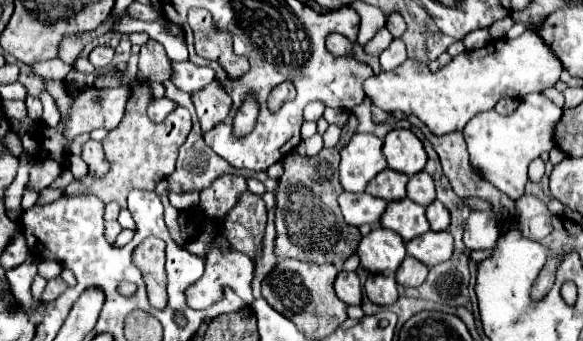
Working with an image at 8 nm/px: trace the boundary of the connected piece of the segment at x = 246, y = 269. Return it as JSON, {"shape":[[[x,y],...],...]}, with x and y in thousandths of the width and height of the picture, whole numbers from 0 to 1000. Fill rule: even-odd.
{"shape":[[[370,698],[360,745],[357,745],[357,768],[353,768],[353,792],[343,815],[343,827],[333,827],[333,839],[326,839],[319,850],[319,886],[329,903],[353,903],[360,897],[367,880],[377,874],[377,850],[381,845],[395,845],[401,850],[401,862],[408,862],[422,891],[436,886],[432,868],[432,815],[436,815],[436,768],[413,739],[391,733],[391,710],[381,698]]]}

